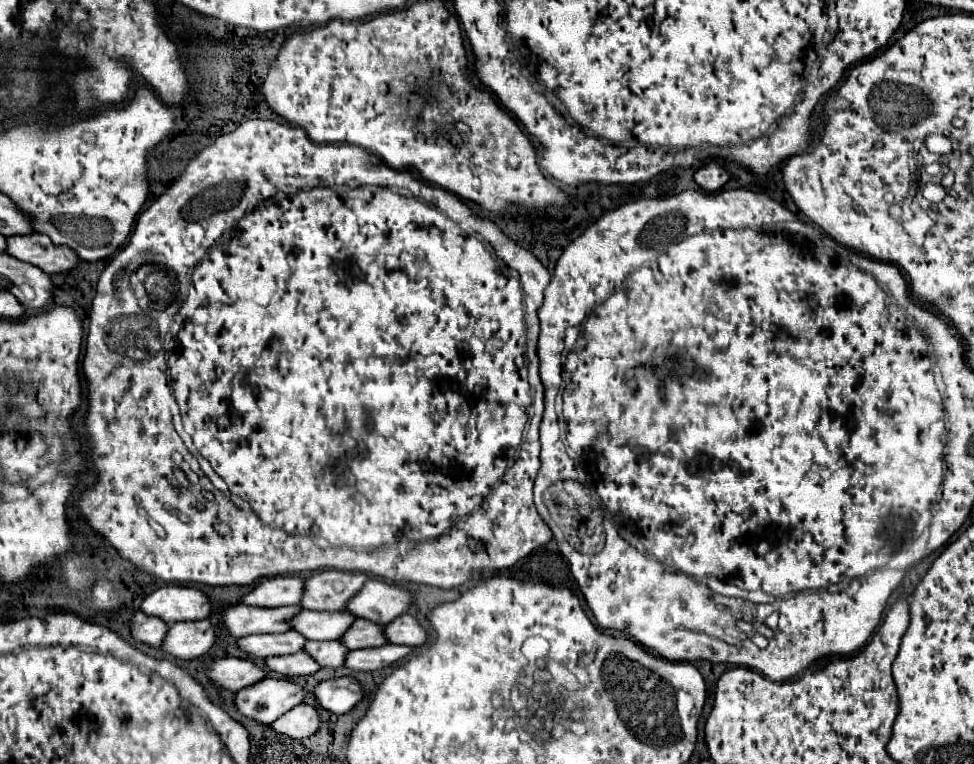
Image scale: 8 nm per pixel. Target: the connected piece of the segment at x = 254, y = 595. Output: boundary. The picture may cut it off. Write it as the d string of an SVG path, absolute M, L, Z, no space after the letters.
M269 577L253 591L243 595L239 603L253 607L283 607L299 605L303 595L303 577Z

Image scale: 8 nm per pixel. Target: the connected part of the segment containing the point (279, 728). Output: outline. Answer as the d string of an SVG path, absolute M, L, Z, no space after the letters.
M297 705L291 711L287 711L285 715L281 715L269 727L275 733L281 733L281 735L287 735L287 737L293 737L293 739L305 739L305 737L311 737L317 731L319 715L317 715L315 707Z

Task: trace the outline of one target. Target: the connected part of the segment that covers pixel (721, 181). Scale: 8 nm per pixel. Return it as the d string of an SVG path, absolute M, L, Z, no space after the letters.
M715 161L703 165L697 173L695 173L695 183L707 191L707 193L715 193L719 191L725 183L729 181L729 173Z

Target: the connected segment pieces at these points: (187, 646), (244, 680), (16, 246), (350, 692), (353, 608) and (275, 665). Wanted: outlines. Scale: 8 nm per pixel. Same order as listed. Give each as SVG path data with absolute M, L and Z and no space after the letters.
M207 619L175 623L167 629L167 635L161 643L161 651L177 659L195 659L207 653L213 641L215 641L215 633Z
M225 657L225 659L215 659L209 665L207 677L215 687L221 687L227 691L239 691L239 689L263 679L265 669L259 669L249 659Z
M41 233L7 237L5 253L13 255L15 259L21 259L21 261L29 259L25 263L35 265L49 275L69 271L79 263L79 257L69 247L53 247L51 239Z
M341 677L341 679L331 679L331 681L321 681L313 689L315 701L319 707L343 715L349 709L355 707L363 699L363 693L359 685L351 677Z
M367 579L361 591L349 599L343 611L351 613L357 619L367 619L377 625L387 625L391 619L399 617L411 605L411 593L403 587Z
M293 653L293 655L277 655L277 657L267 657L265 659L265 667L285 679L293 679L293 677L309 677L315 675L321 667L305 653Z

